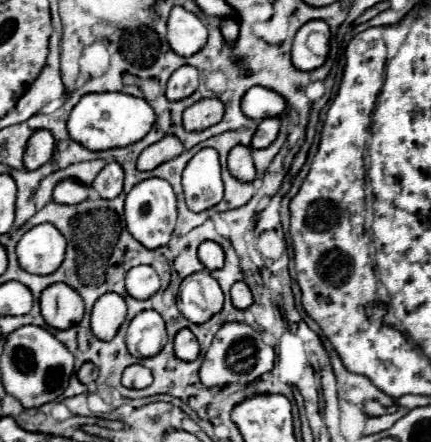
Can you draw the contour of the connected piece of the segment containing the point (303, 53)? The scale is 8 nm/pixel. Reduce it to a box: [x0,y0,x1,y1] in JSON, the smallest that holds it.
[291,21,329,71]

